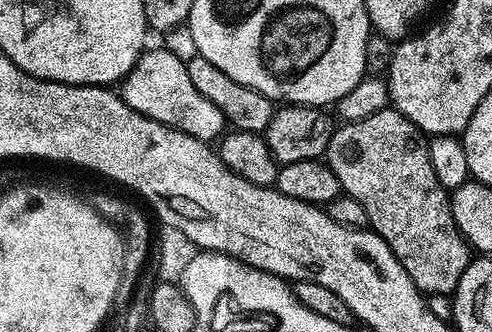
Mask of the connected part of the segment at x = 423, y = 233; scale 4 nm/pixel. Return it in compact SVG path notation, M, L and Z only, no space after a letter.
M395 107L341 126L341 129L339 126L333 132L326 154L326 163L334 175L338 175L341 190L362 203L362 208L366 210L367 228L377 233L390 247L390 251L394 251L398 263L402 263L406 275L414 279L421 293L455 293L458 279L462 279L462 271L466 271L470 260L470 246L456 229L449 190L438 183L438 175L434 175L434 167L430 167L429 138Z

